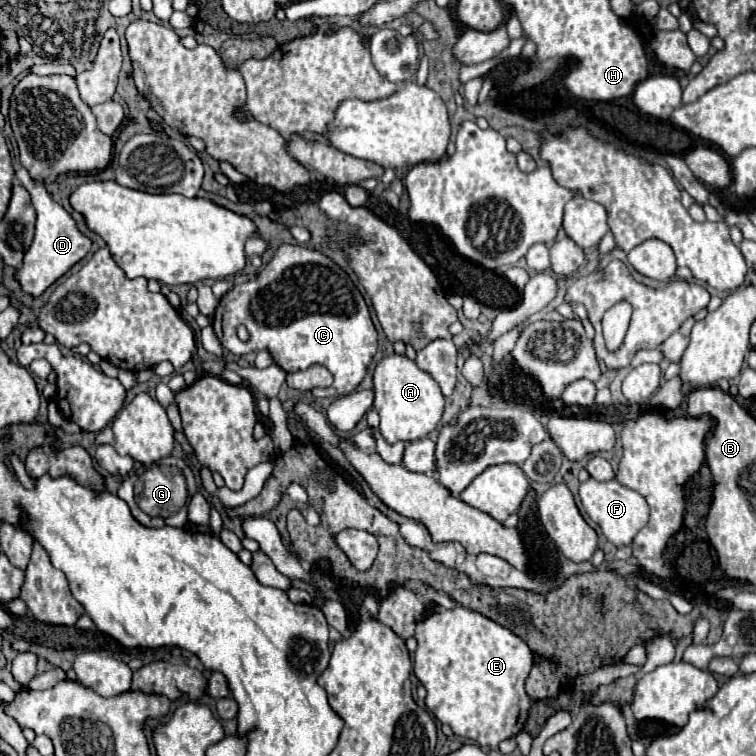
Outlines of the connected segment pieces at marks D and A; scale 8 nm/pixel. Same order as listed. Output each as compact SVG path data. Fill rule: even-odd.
M21 167L17 169L17 179L23 183L23 187L29 191L31 195L31 203L37 211L37 225L35 225L35 241L31 243L29 251L25 253L25 259L23 259L23 265L21 269L17 269L17 279L23 287L25 293L37 297L41 295L51 283L55 283L61 275L65 275L77 261L81 261L89 249L91 249L91 239L85 237L79 229L77 229L77 221L71 217L71 213L59 205L49 193L47 189L33 181L29 177L29 173Z
M389 355L377 363L375 375L375 409L381 417L379 431L387 443L417 441L437 429L443 415L443 395L433 377L421 371L411 359L401 355Z

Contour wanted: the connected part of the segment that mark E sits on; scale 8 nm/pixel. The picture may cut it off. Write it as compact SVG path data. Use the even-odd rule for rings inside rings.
M455 607L433 613L425 621L421 621L415 627L415 639L417 649L413 673L427 689L427 709L441 723L449 725L455 735L469 737L481 747L497 747L499 741L515 737L523 729L531 709L531 699L525 693L525 679L533 667L533 659L531 649L521 637L517 637L503 625L487 619L479 611Z

